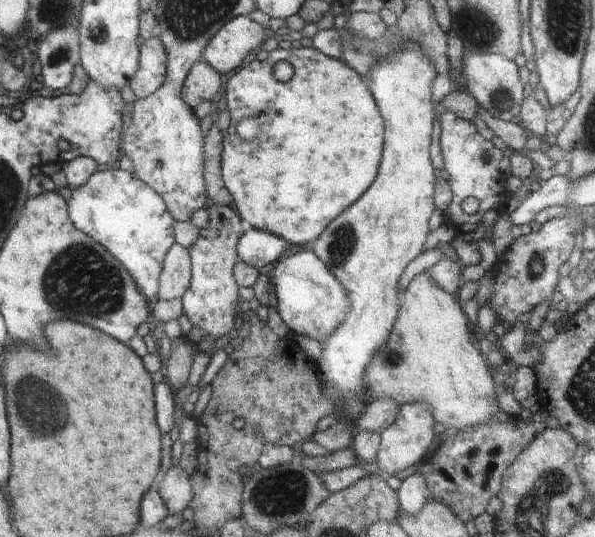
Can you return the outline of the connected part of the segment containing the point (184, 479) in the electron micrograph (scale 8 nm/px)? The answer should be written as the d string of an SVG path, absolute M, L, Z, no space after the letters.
M180 463L172 465L158 482L158 487L168 514L183 512L191 505L193 499L193 488L191 487L190 475L182 468Z

